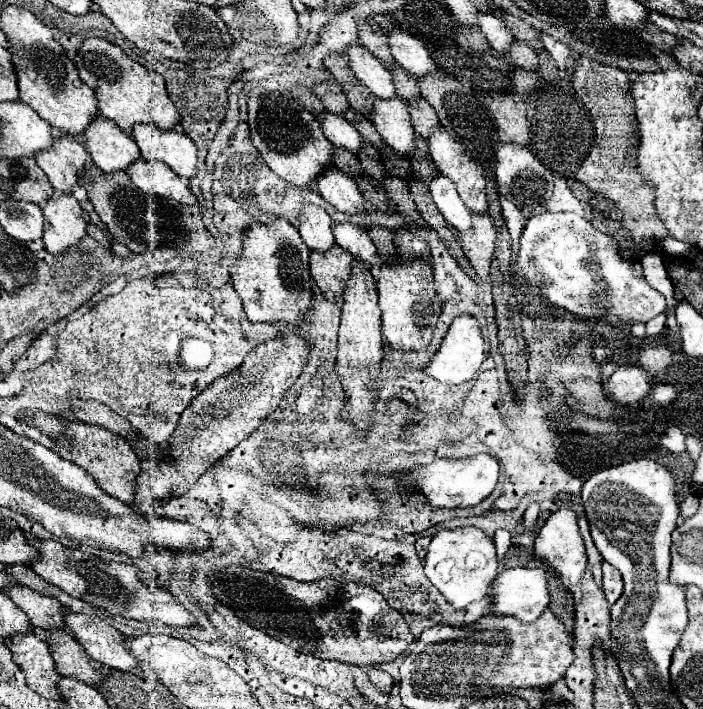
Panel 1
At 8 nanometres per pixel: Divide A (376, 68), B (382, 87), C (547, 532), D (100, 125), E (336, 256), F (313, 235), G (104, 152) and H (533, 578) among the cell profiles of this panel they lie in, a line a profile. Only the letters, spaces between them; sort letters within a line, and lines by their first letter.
A B
C
D G
E
F
H

